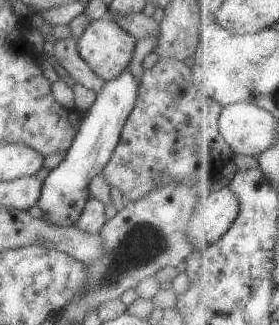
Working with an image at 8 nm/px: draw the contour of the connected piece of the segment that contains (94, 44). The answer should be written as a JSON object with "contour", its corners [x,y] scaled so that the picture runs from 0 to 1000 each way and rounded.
{"contour":[[[405,58],[326,62],[276,117],[280,166],[373,252],[459,212],[487,120]]]}

